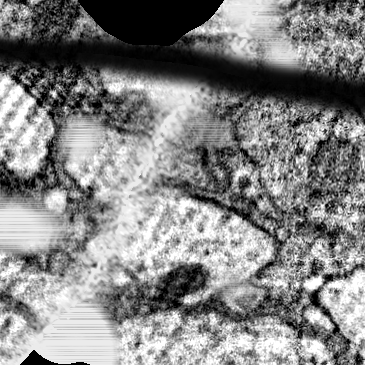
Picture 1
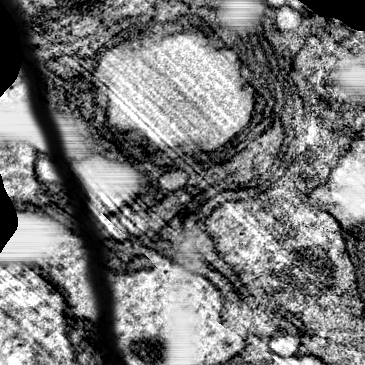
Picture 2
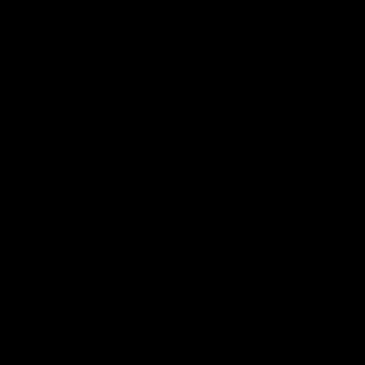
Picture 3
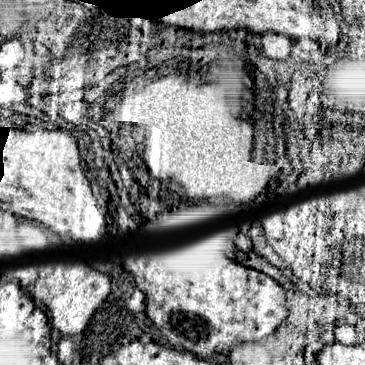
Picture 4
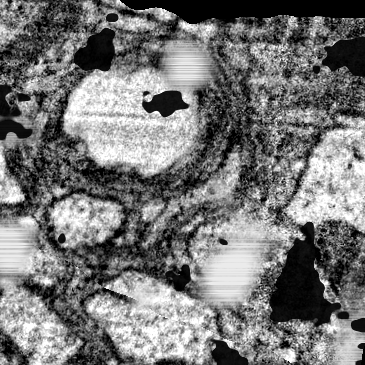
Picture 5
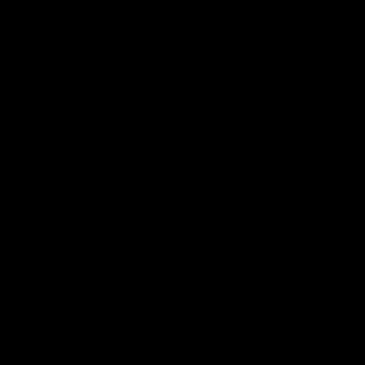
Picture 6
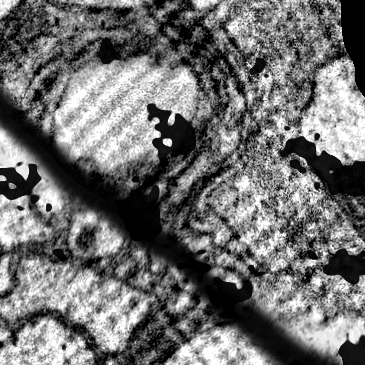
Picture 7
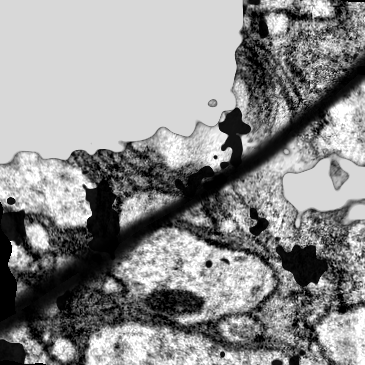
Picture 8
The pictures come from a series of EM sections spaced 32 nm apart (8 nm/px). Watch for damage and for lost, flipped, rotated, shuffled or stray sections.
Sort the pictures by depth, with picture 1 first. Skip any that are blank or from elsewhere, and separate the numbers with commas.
1, 8, 7, 4, 2, 5

